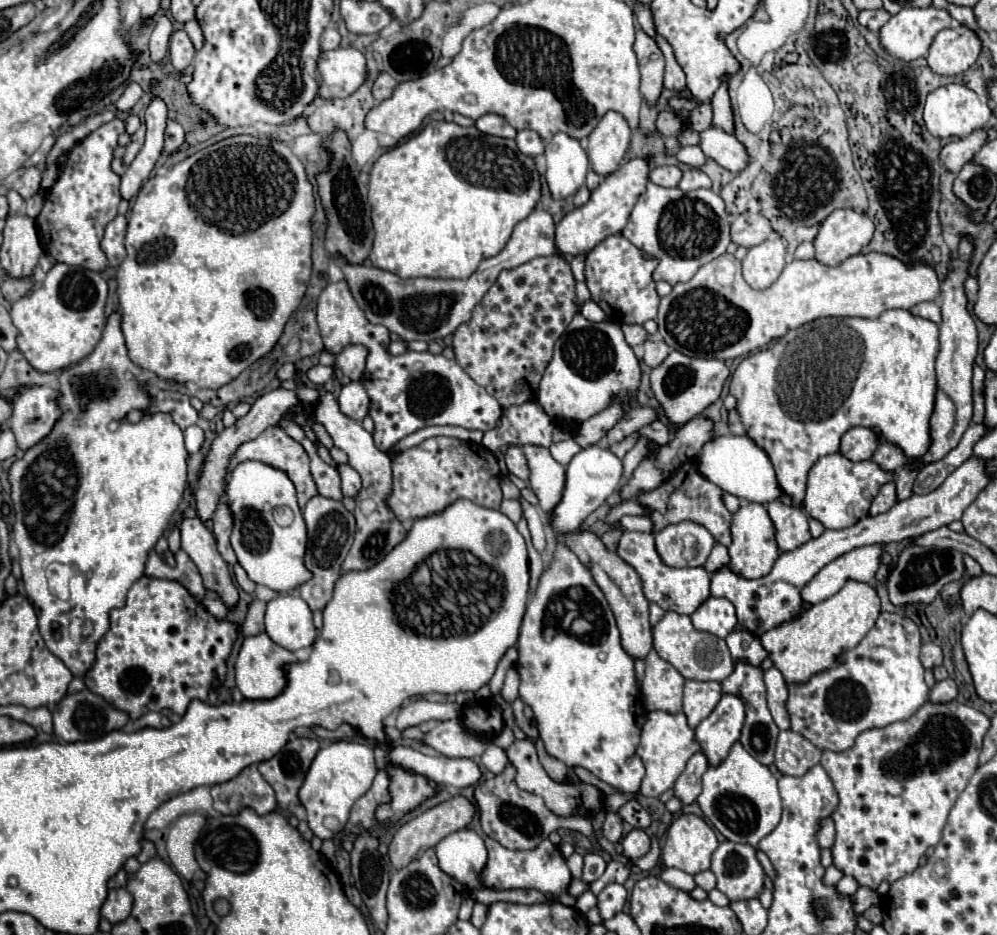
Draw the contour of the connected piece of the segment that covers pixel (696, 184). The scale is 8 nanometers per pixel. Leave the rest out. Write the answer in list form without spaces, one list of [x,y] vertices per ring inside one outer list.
[[[684,169],[684,175],[682,175],[678,187],[680,187],[682,191],[692,191],[692,189],[700,189],[700,187],[710,189],[710,187],[712,187],[712,181],[710,181],[710,177],[708,177],[704,171],[700,171],[700,169]]]

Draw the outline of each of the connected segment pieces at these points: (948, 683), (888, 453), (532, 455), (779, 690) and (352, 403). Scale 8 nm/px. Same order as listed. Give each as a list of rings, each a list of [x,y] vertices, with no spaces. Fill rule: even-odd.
[[[948,677],[934,685],[934,689],[930,691],[930,701],[932,703],[948,703],[948,701],[956,699],[956,695],[958,695],[958,687],[956,687],[954,679]]]
[[[882,443],[882,445],[878,445],[876,453],[872,455],[872,461],[874,461],[880,469],[884,469],[884,471],[888,471],[888,473],[894,473],[894,471],[898,471],[900,467],[904,467],[908,459],[902,455],[902,451],[900,451],[896,445],[892,445],[892,443]]]
[[[524,445],[522,447],[524,455],[526,455],[526,461],[528,461],[528,469],[530,469],[530,487],[532,491],[536,493],[536,497],[540,499],[540,507],[542,511],[546,513],[548,517],[548,525],[550,525],[550,519],[554,515],[554,509],[556,505],[560,503],[562,499],[562,493],[564,493],[564,483],[566,483],[566,469],[556,463],[550,455],[550,451],[546,447],[536,447],[536,445]]]
[[[772,667],[770,671],[764,673],[764,683],[766,683],[766,691],[768,691],[768,709],[772,713],[774,723],[778,725],[778,729],[788,729],[790,727],[790,719],[786,713],[786,699],[788,699],[788,691],[786,691],[786,681],[782,677],[782,673]]]
[[[352,381],[342,387],[338,403],[340,403],[340,411],[354,421],[362,421],[370,411],[370,397],[364,385],[358,381]]]

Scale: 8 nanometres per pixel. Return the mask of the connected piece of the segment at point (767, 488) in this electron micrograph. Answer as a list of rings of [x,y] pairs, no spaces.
[[[722,435],[722,437],[712,437],[700,451],[698,455],[698,471],[718,485],[722,491],[732,493],[736,497],[744,497],[752,503],[770,503],[780,497],[780,487],[776,483],[774,467],[768,459],[768,455],[746,435],[736,437],[736,435]]]

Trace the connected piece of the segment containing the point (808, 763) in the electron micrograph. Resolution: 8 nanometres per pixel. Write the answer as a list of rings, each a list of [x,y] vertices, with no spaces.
[[[780,731],[776,743],[776,767],[782,775],[802,777],[808,769],[820,763],[822,751],[794,731]]]

